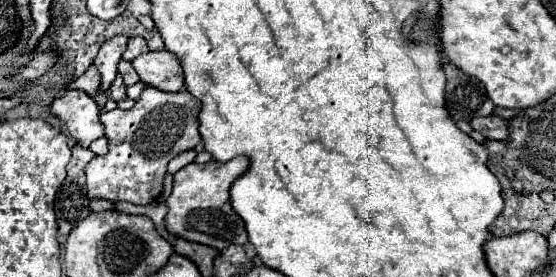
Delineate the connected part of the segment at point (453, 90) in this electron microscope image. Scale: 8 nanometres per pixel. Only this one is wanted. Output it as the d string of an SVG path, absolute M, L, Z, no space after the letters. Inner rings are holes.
M453 64L445 66L447 72L447 108L453 120L461 118L475 118L475 116L489 116L493 112L493 102L489 102L489 96L485 94L485 86L477 82L477 78L469 78L467 74L461 74Z

